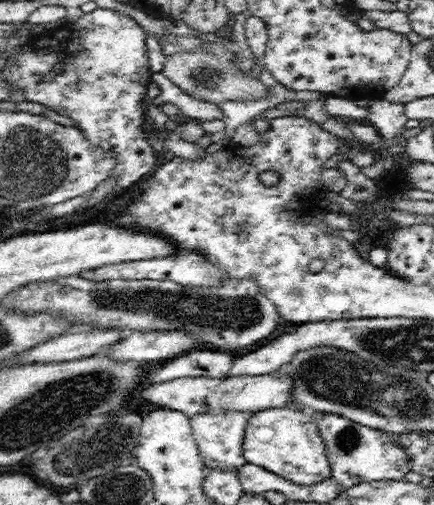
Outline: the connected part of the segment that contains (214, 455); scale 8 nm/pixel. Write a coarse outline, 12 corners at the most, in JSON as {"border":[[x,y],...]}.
{"border":[[215,409],[190,417],[209,468],[240,469],[255,412]]}

